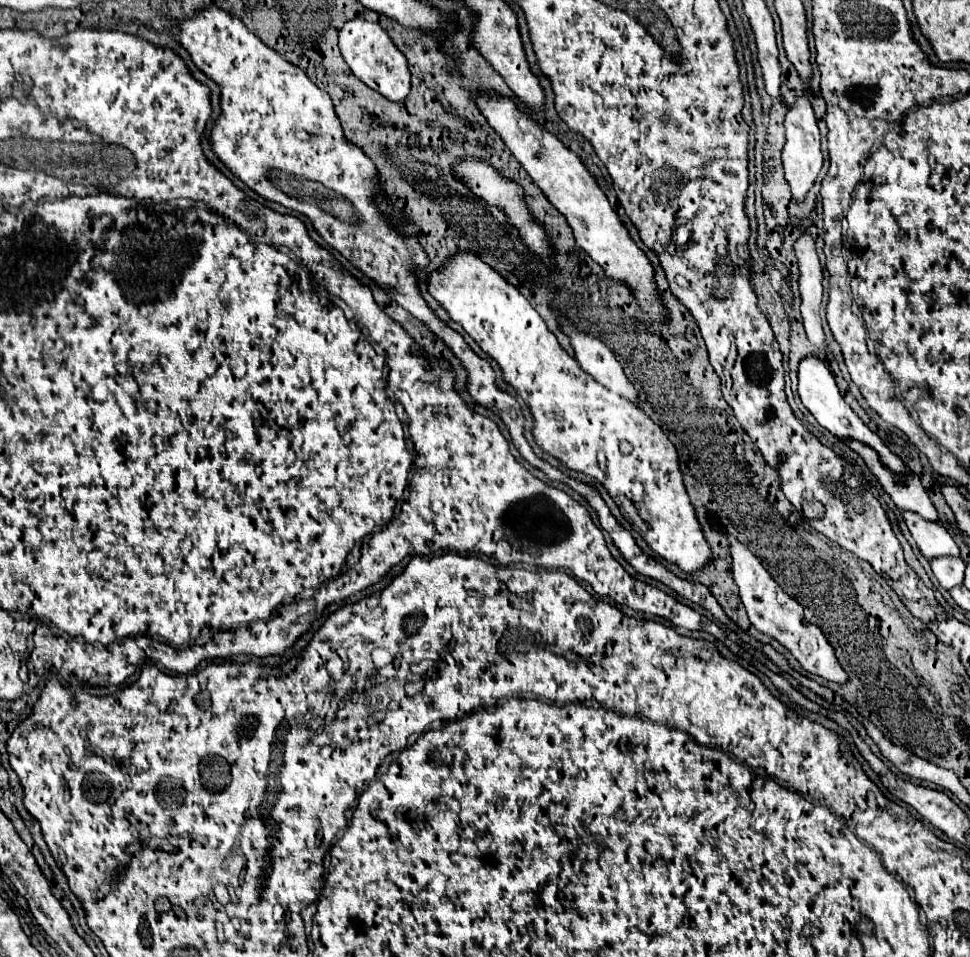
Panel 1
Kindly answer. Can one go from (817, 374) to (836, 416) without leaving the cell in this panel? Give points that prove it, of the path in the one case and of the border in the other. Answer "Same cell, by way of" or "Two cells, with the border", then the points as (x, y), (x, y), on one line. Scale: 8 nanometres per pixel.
Same cell, by way of (830, 395)

